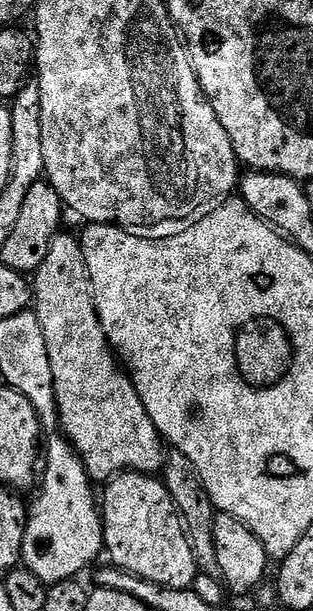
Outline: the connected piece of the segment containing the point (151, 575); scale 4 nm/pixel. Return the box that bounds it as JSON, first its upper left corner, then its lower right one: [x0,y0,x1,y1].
[100,473,199,589]

